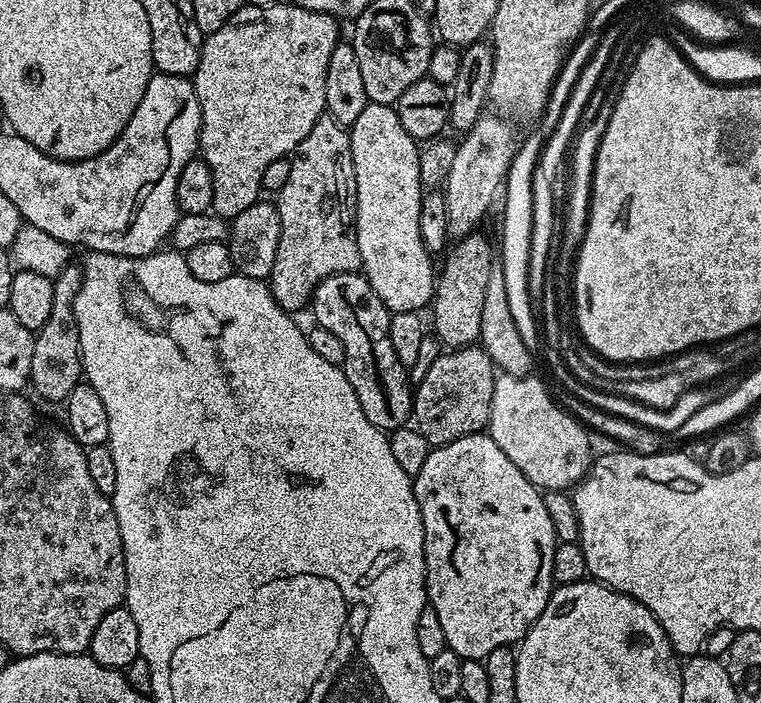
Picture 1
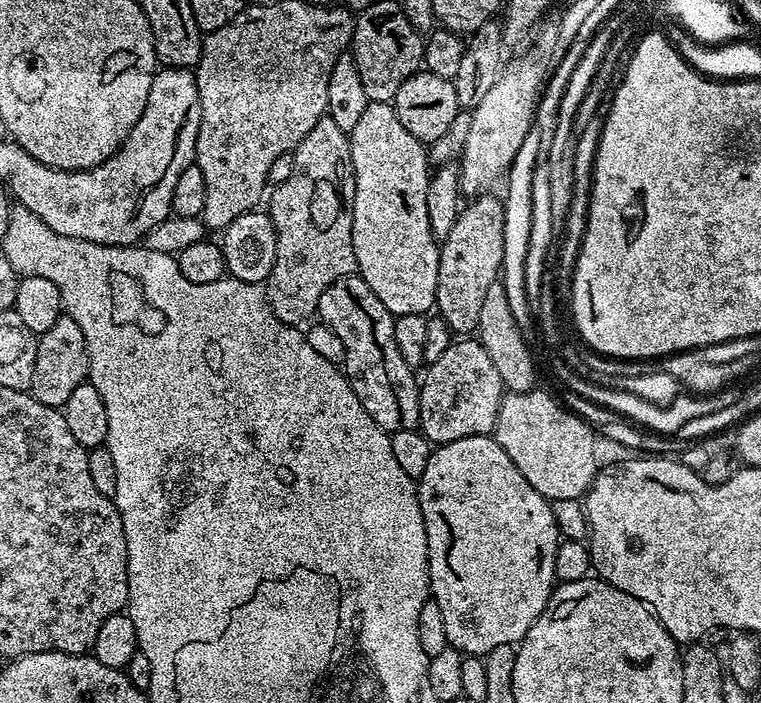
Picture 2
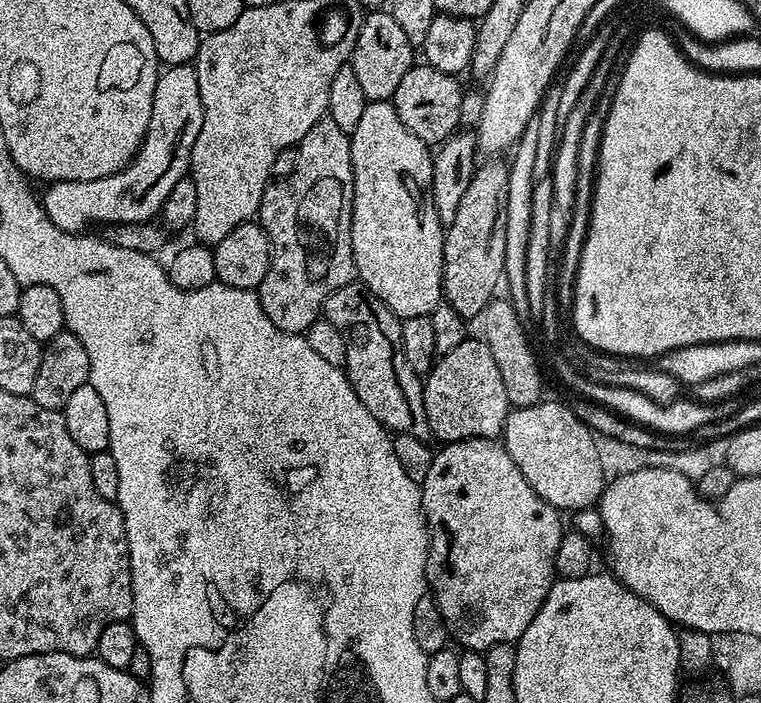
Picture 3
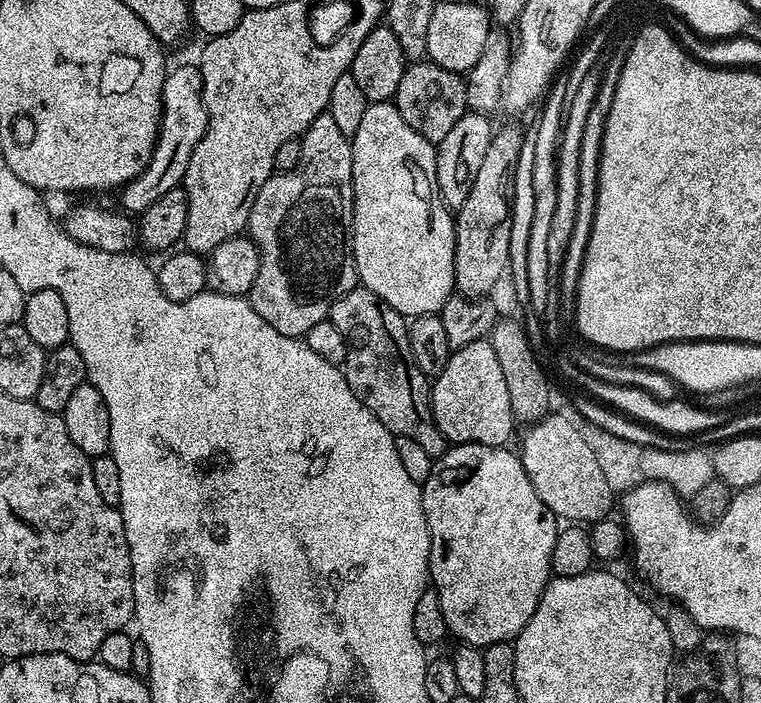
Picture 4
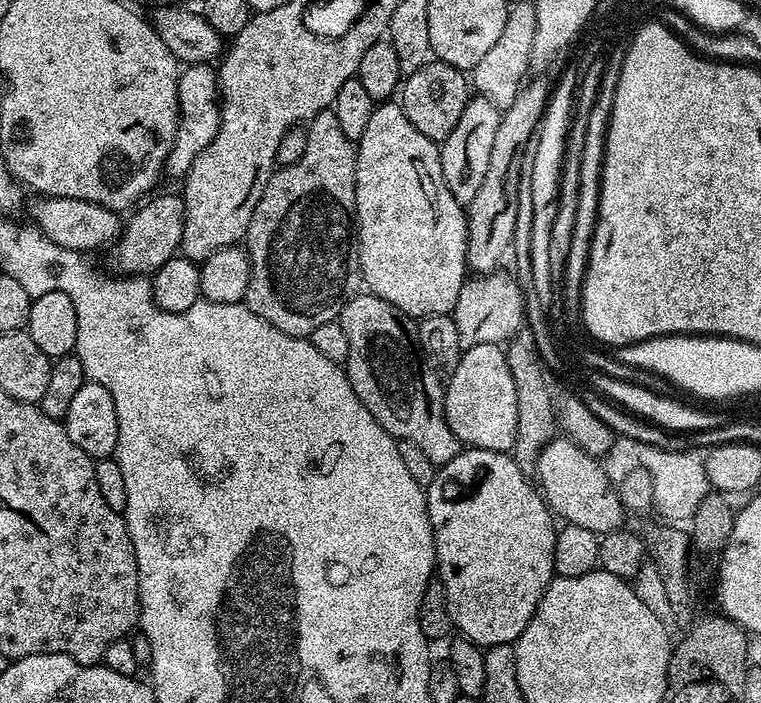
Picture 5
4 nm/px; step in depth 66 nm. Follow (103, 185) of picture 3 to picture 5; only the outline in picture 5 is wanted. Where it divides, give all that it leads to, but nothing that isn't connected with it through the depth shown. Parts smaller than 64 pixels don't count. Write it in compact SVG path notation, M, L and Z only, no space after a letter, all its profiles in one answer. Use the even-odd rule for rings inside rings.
M211 63L189 64L181 71L177 84L178 110L180 121L176 127L176 137L168 155L167 175L183 178L187 176L194 158L214 142L220 125L220 102L218 99L218 72Z

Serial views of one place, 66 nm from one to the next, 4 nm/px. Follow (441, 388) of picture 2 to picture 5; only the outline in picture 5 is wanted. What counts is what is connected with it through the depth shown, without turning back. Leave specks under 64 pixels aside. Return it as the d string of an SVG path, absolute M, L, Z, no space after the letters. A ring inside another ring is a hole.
M479 344L464 348L456 369L447 377L444 390L444 421L454 430L461 445L482 450L511 453L518 430L518 390L514 390L514 378L510 375L507 351L498 344Z

